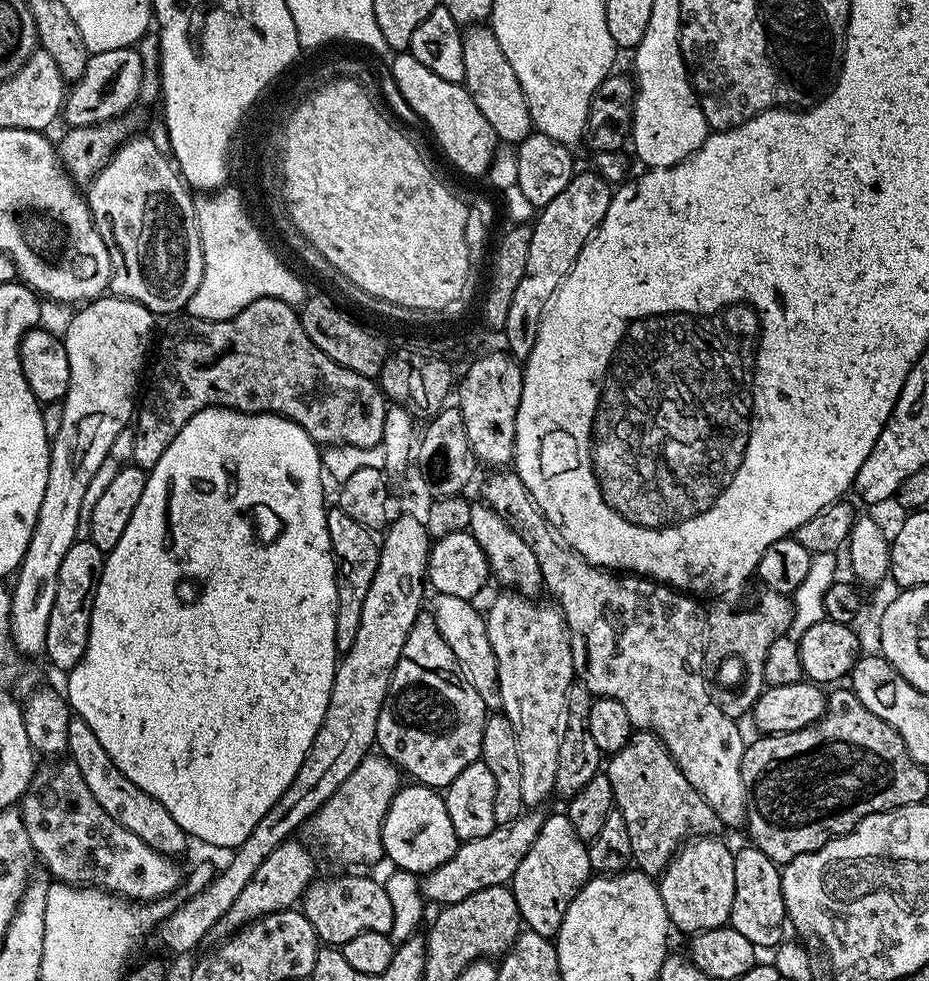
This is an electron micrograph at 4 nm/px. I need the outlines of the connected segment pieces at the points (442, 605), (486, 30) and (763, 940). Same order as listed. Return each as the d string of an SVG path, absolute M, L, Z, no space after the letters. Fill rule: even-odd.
M436 594L431 597L431 600L430 614L438 626L438 634L442 634L442 638L446 638L446 646L450 646L450 650L454 650L454 658L458 662L462 674L466 674L470 686L474 686L474 690L478 690L485 708L489 710L499 709L498 661L494 656L494 648L491 646L487 634L485 613L479 612L473 601L450 598L450 594Z
M472 26L463 33L464 49L462 50L462 66L464 67L463 85L478 110L482 110L486 122L494 126L497 141L508 146L519 146L534 129L530 116L530 106L526 102L526 94L522 94L522 82L518 82L514 70L506 54L502 54L502 46L498 46L498 38L494 38L491 27Z
M754 846L736 848L734 852L734 906L730 926L758 950L775 949L785 939L786 913L782 898L781 869L762 850Z

